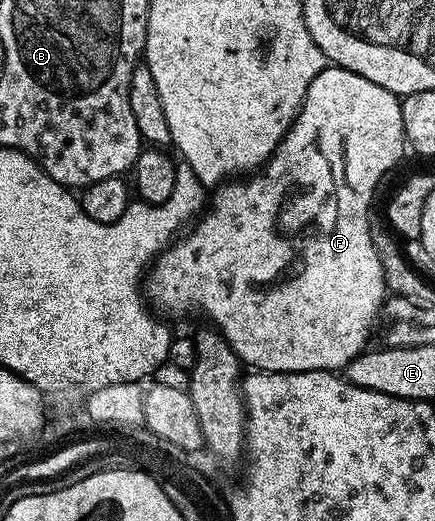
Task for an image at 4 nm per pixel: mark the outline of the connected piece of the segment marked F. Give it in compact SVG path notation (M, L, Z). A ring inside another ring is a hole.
M324 66L321 74L309 82L309 90L299 113L267 163L246 178L218 185L210 197L209 207L194 221L195 229L188 236L180 235L155 257L145 277L145 299L148 305L167 318L183 316L186 312L204 312L212 320L210 323L223 333L240 361L244 365L251 364L247 366L261 372L329 372L346 369L347 364L353 362L353 358L361 355L372 343L371 331L374 328L376 331L383 302L388 295L387 283L381 270L381 258L371 237L373 220L367 215L371 212L375 187L382 182L383 175L402 158L403 148L405 149L405 137L400 97L385 90L385 86L377 86L377 82L369 82L369 78L361 78L361 74L353 74L353 70Z

